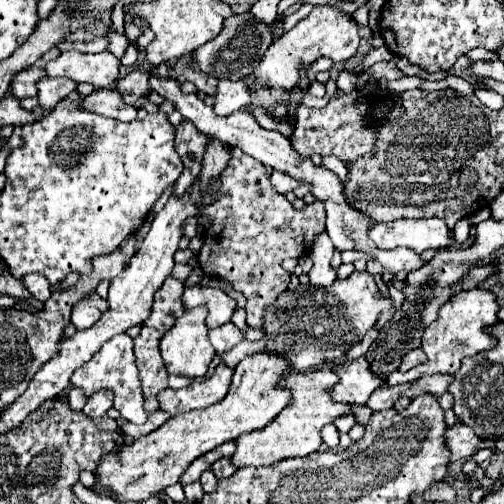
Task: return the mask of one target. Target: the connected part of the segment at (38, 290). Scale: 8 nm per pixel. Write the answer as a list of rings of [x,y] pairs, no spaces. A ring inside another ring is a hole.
[[[28,274],[24,278],[24,286],[34,294],[34,298],[46,302],[50,298],[50,288],[48,288],[48,282],[46,278],[42,278],[40,274]]]

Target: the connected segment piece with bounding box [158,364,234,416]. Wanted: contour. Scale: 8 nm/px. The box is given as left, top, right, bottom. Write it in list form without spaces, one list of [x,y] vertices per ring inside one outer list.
[[[220,364],[216,368],[216,372],[204,382],[194,382],[186,388],[180,388],[180,390],[166,388],[158,396],[160,408],[170,412],[172,416],[176,416],[180,412],[188,412],[188,410],[216,404],[218,400],[222,400],[226,396],[230,382],[232,382],[232,372],[234,370],[230,366]]]

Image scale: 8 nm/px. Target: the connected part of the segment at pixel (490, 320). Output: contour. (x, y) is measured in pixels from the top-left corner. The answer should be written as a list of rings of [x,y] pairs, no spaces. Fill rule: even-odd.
[[[484,288],[458,292],[456,296],[452,296],[452,300],[448,300],[448,304],[444,304],[444,308],[440,310],[440,316],[424,330],[422,350],[426,352],[428,360],[416,368],[408,370],[406,374],[396,374],[396,372],[390,374],[388,382],[402,384],[402,382],[416,380],[422,374],[456,372],[460,368],[460,360],[464,356],[474,356],[474,354],[484,352],[496,344],[496,340],[486,332],[486,328],[490,328],[498,322],[498,310],[500,310],[500,306],[496,302],[494,292],[488,292]]]

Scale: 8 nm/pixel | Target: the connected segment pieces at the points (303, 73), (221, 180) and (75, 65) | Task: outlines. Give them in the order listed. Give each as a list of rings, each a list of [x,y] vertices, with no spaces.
[[[302,66],[302,68],[300,68],[300,80],[298,80],[298,84],[296,84],[292,90],[284,90],[284,96],[288,96],[288,100],[284,102],[288,114],[284,114],[282,118],[278,118],[274,112],[268,112],[268,116],[270,116],[274,122],[288,122],[290,126],[294,126],[294,122],[292,122],[292,112],[296,112],[296,108],[300,106],[302,96],[308,92],[308,86],[310,86],[308,66]]]
[[[230,146],[228,166],[218,178],[208,182],[206,192],[202,190],[202,182],[198,178],[192,184],[192,202],[200,204],[204,194],[214,198],[210,204],[198,206],[200,214],[210,220],[210,226],[204,232],[204,246],[198,254],[199,266],[204,274],[206,272],[234,284],[234,288],[250,300],[248,324],[252,328],[262,328],[264,312],[288,288],[290,272],[282,268],[282,260],[308,254],[314,238],[326,232],[324,202],[316,200],[308,208],[296,210],[286,196],[282,196],[298,186],[300,180],[296,182],[296,178],[292,178],[288,172],[272,172],[270,166],[264,166],[234,146]]]
[[[108,50],[100,54],[62,52],[56,60],[46,64],[48,76],[66,76],[76,82],[90,82],[96,90],[116,88],[120,78],[120,60]]]

